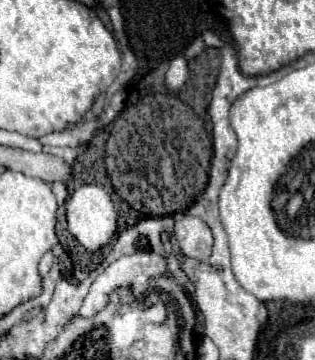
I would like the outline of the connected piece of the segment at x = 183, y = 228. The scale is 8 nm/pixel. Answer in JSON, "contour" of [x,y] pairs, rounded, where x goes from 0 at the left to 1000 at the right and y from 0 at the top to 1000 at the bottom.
{"contour":[[[584,594],[559,611],[559,667],[584,711],[616,722],[654,722],[673,694],[673,644],[654,617],[622,600]]]}

